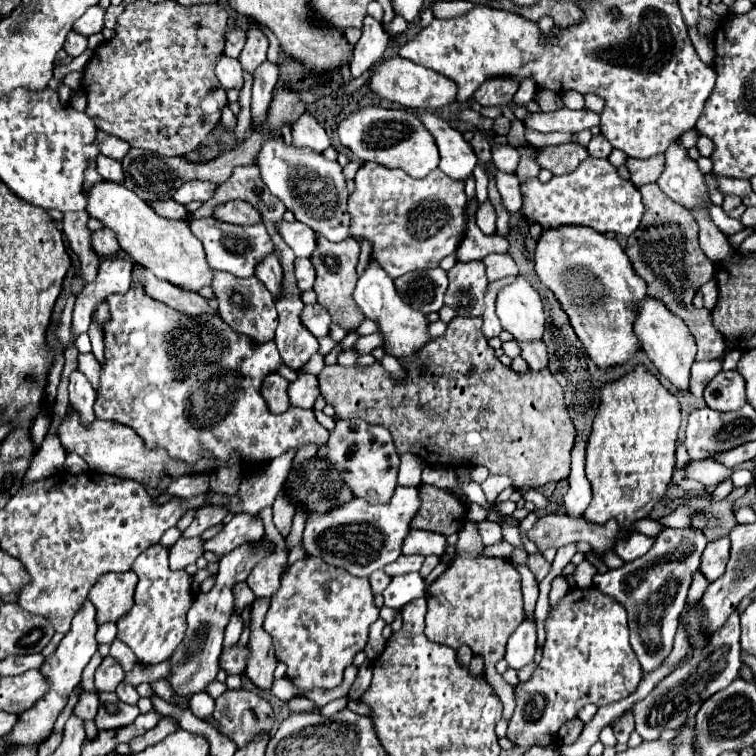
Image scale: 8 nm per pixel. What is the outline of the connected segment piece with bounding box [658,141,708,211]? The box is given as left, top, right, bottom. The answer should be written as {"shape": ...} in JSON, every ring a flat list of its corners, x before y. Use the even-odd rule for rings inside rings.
{"shape":[[674,141,666,151,666,169,660,175,658,185,672,201,680,203,680,199,686,199,682,205,688,211,694,207,706,209,704,199,708,199,708,189,704,185,704,175,678,141]]}

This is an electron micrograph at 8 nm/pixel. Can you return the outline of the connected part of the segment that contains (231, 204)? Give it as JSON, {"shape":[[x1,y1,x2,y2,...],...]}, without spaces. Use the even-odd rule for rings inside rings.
{"shape":[[226,201,224,205,218,205,214,209,212,217,234,225,254,225,262,221,260,213,246,201]]}

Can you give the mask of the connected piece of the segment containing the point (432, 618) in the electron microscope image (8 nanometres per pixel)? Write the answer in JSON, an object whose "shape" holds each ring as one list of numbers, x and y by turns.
{"shape":[[466,521,460,539,456,543,458,559,430,585,426,585,426,637,430,641,442,643,450,649,458,649,460,645,468,645,474,655,484,659,484,675,486,683,494,689,494,695,504,705,504,719,508,719,516,707,512,685,502,677,494,677,494,663,498,663,506,651,506,641,512,631,522,623,524,607,522,607,522,589,520,589,520,573,508,559,494,557,478,557,484,549,476,523]]}

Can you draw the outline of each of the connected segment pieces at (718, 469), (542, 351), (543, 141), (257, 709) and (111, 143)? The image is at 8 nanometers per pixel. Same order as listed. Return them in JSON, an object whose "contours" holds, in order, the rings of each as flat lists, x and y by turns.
{"contours":[[[706,459,706,461,690,461,690,465,682,471,684,477,688,479,696,479,700,483,704,483,706,487,716,487,718,483,730,479,734,473,734,469,724,467,722,463,714,461,714,459]],[[520,343,522,359,528,363,530,369,540,371,548,367,548,349,544,343]],[[525,128,526,141,532,145,532,147,554,147,554,145,560,145,560,143,582,143,584,147,588,145,590,141,590,131,580,131,580,133,538,133,538,131,530,131]],[[244,689,220,695,212,717,218,721,220,733,232,739,238,749,246,747,260,733,270,733,274,727,274,713,268,701]],[[98,131,98,147,102,155,116,159,116,161,122,161,122,157,130,151,130,145,126,141,120,141,118,137,102,133,102,131]]]}

